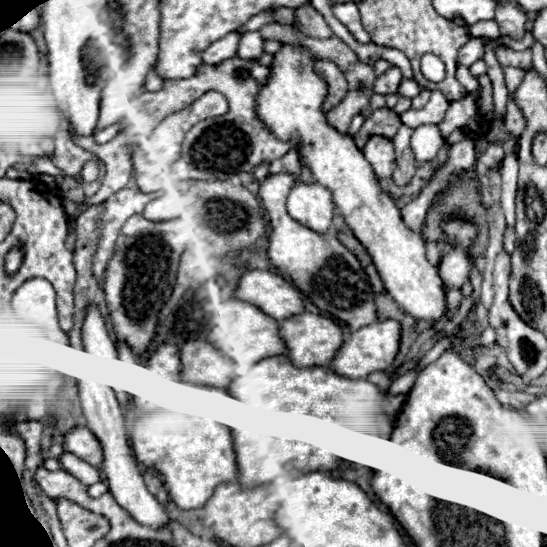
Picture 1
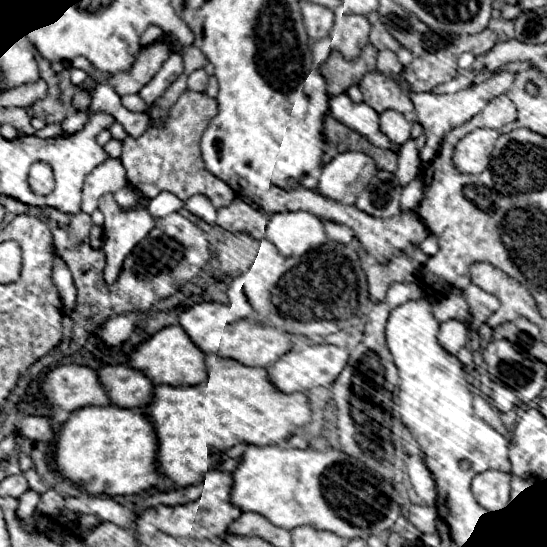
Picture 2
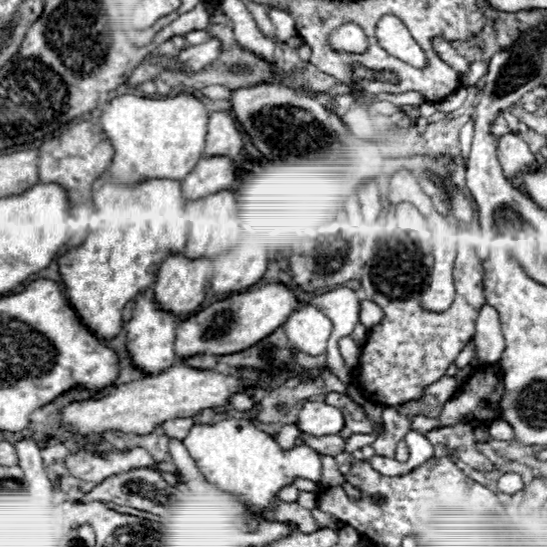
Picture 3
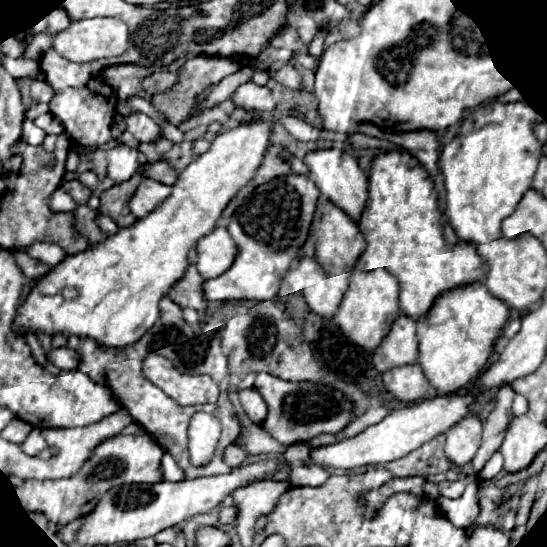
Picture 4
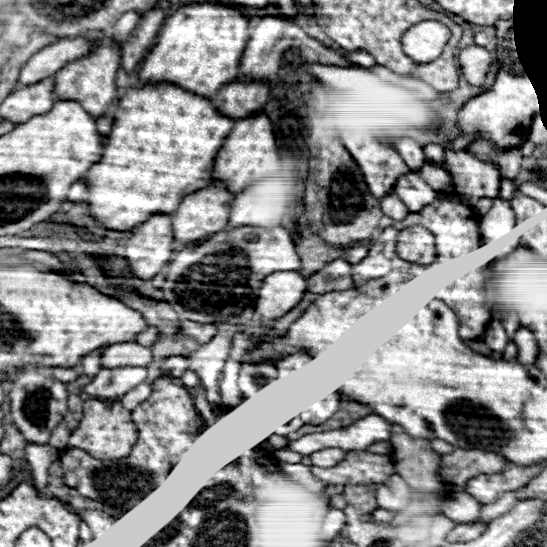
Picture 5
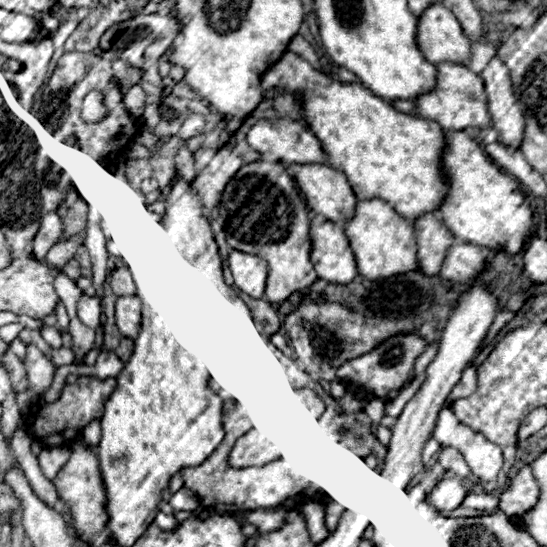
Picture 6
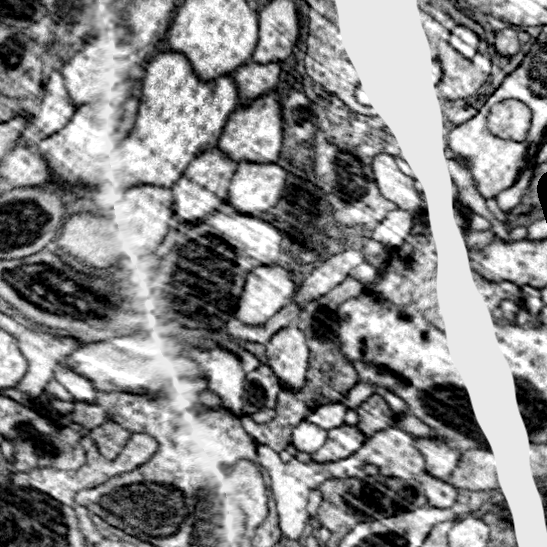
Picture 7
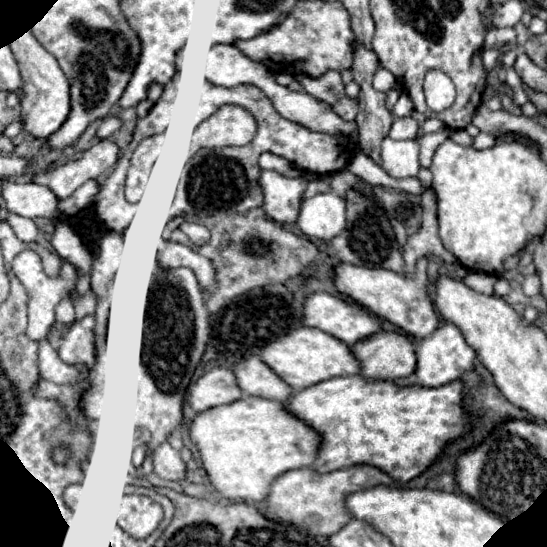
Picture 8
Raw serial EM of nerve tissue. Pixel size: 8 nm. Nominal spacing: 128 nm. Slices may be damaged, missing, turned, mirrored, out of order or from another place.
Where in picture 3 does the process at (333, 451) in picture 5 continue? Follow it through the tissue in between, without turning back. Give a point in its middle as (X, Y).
(234, 455)

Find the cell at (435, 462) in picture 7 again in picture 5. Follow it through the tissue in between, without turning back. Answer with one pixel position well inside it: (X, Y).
(462, 507)

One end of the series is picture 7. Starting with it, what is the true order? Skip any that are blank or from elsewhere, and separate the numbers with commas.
7, 2, 5, 6, 4, 1, 3, 8

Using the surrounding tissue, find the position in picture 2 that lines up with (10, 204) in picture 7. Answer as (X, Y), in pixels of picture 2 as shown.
(334, 512)

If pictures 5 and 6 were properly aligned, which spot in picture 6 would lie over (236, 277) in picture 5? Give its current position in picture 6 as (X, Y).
(271, 231)

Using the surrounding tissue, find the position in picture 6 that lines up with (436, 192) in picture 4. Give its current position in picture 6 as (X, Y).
(343, 77)

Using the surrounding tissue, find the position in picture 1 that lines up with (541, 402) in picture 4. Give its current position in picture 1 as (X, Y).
(88, 520)

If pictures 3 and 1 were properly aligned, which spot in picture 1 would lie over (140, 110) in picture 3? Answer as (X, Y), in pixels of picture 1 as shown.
(184, 480)

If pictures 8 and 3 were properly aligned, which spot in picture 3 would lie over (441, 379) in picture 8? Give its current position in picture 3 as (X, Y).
(123, 338)

